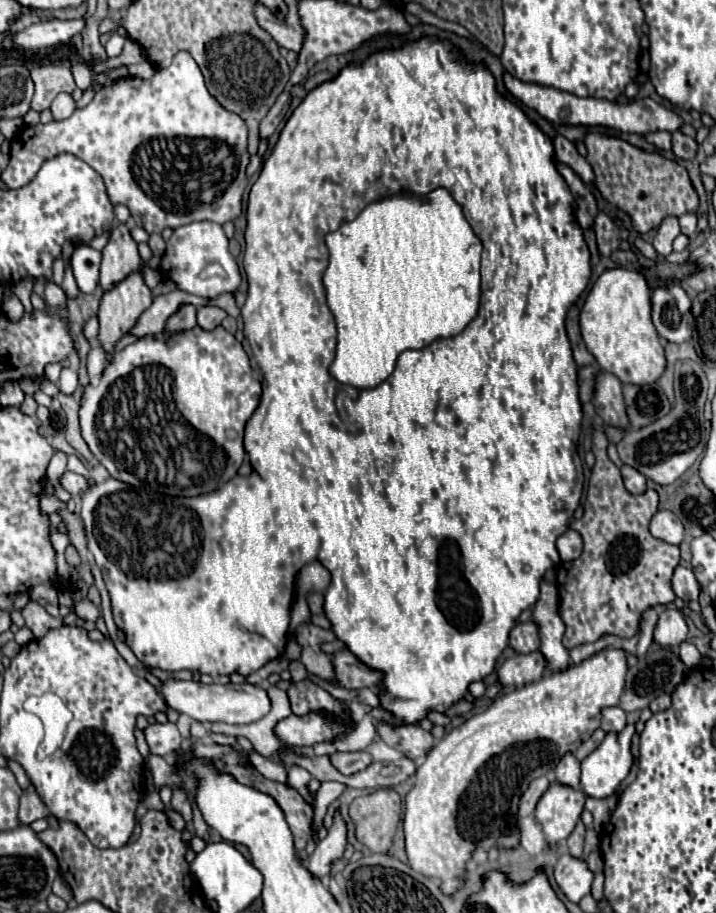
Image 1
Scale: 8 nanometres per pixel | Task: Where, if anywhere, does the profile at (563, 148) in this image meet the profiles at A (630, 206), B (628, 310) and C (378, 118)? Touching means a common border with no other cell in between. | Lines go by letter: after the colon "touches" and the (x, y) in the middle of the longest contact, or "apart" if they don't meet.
A: touches (592, 169)
B: apart
C: touches (553, 149)

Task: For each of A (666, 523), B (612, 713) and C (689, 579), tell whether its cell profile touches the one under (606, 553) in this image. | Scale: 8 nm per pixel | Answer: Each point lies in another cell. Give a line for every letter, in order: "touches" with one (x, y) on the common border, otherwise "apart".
A: touches (658, 538)
B: apart
C: touches (670, 579)

